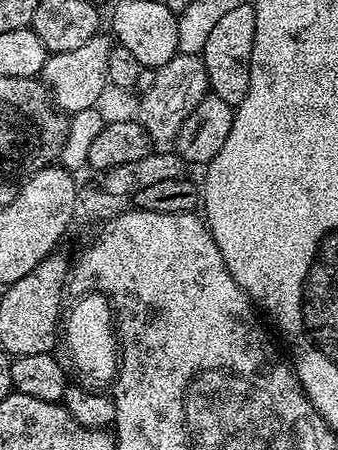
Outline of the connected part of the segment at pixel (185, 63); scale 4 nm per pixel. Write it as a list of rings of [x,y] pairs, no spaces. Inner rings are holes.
[[[183,54],[177,56],[157,70],[155,83],[147,87],[141,94],[142,113],[140,122],[147,131],[150,142],[169,141],[176,142],[179,135],[179,127],[183,127],[183,119],[199,107],[199,103],[209,93],[209,80],[207,79],[207,67],[195,54]]]

